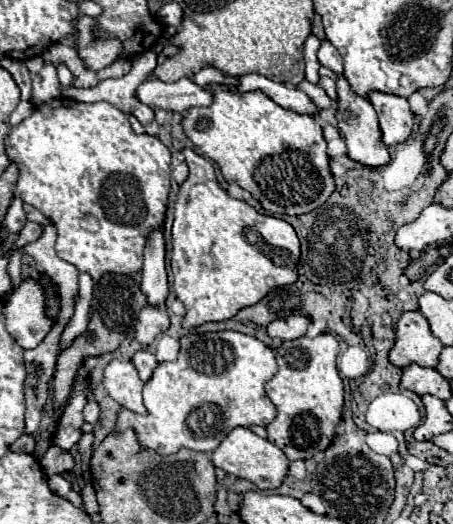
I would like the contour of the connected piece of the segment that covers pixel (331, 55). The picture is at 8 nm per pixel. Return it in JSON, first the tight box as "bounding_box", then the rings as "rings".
{"bounding_box":[318,40,342,72],"rings":[[[322,40],[318,50],[318,60],[322,66],[330,68],[332,72],[342,72],[342,58],[338,56],[338,50],[328,40]]]}

